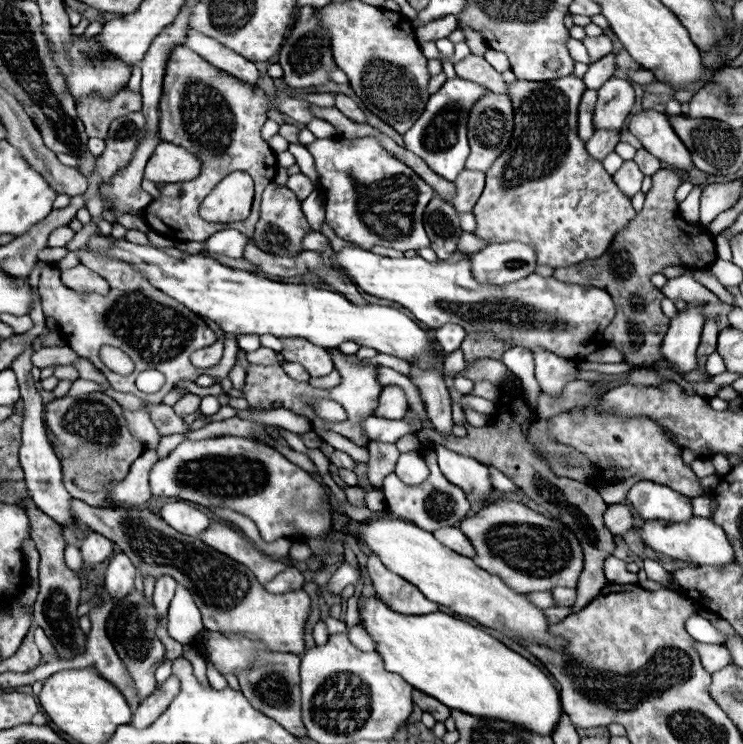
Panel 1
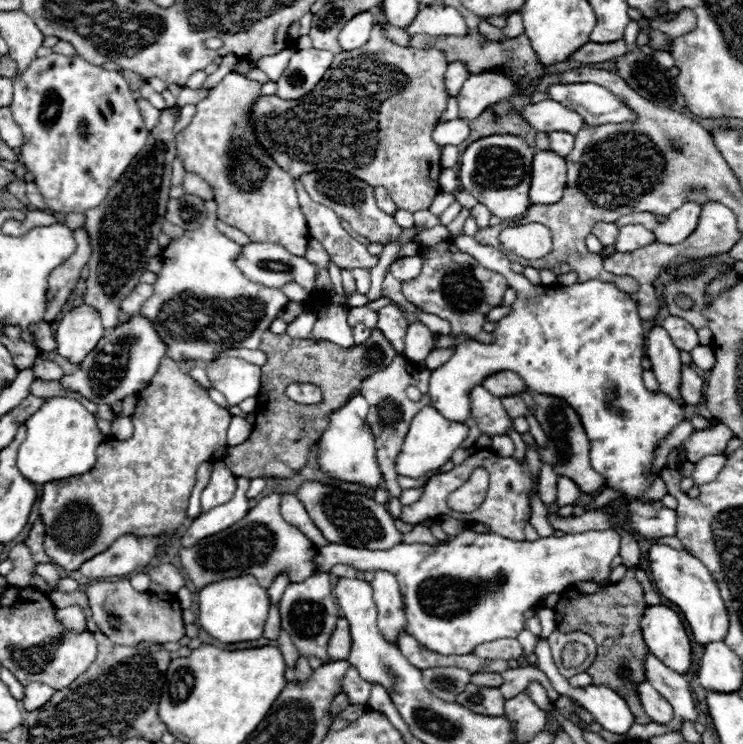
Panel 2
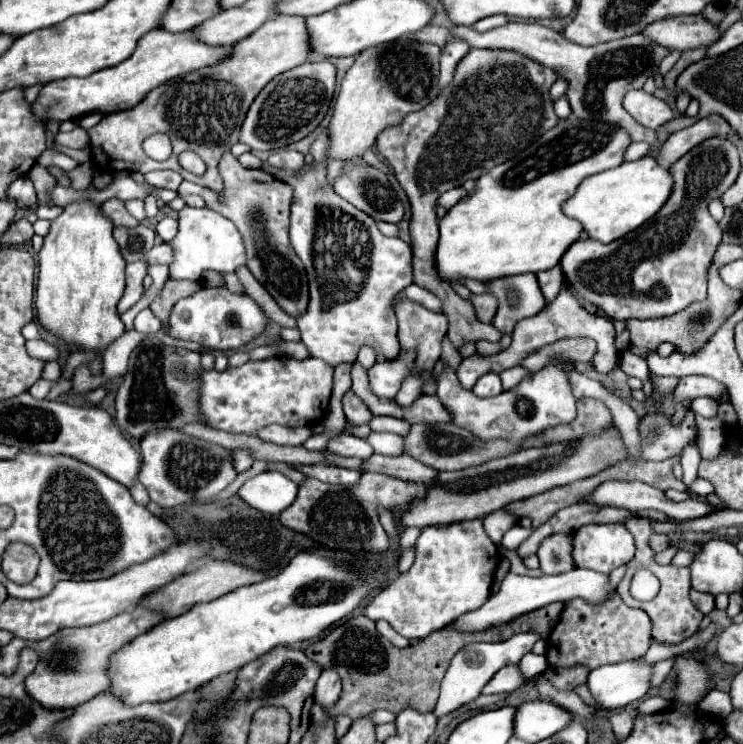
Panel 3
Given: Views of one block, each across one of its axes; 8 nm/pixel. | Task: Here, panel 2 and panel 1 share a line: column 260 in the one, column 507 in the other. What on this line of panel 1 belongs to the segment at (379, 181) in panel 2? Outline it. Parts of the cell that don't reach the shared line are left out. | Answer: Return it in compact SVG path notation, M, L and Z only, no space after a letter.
M488 92L476 106L472 108L470 120L468 120L468 142L470 142L470 156L466 160L468 170L486 172L492 162L508 148L508 142L512 140L512 126L514 126L514 110L512 102L506 94Z

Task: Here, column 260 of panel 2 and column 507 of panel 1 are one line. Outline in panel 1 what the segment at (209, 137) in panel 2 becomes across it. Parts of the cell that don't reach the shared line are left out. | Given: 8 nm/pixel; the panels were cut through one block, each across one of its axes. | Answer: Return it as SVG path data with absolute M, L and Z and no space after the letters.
M574 74L548 80L508 84L514 106L514 132L508 150L486 172L486 188L474 206L476 230L474 234L486 242L524 242L534 248L536 262L552 268L574 266L584 258L600 258L612 244L616 232L624 230L636 216L632 204L620 194L612 176L604 172L598 160L592 160L582 140L576 134L578 104L586 90L584 80Z

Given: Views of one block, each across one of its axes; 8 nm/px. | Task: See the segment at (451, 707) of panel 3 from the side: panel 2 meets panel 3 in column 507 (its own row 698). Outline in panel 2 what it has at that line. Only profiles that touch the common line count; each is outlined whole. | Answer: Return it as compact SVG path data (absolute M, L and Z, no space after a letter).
M650 682L638 684L638 694L640 694L640 702L644 706L644 712L652 718L652 722L664 724L664 722L672 720L672 706L658 690L652 688Z

